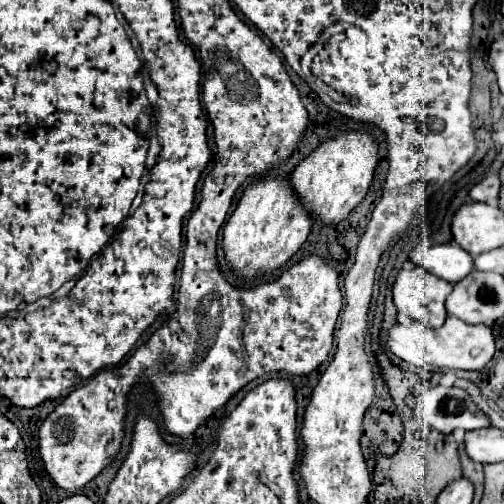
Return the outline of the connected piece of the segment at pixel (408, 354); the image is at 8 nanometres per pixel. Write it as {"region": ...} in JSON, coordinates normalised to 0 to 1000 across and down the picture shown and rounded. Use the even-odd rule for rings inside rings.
{"region":[[[889,627],[881,647],[865,655],[825,635],[786,639],[770,659],[770,687],[790,710],[829,730],[869,726],[869,730],[909,730],[909,734],[956,734],[980,706],[976,655],[960,643],[925,643],[905,627]]]}

